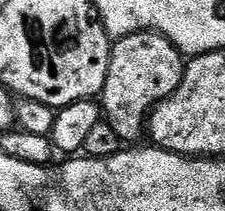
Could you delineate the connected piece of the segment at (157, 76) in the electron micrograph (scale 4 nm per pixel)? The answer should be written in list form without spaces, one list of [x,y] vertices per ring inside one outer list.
[[[133,33],[117,38],[110,50],[108,79],[100,94],[104,120],[120,135],[123,143],[138,143],[148,129],[150,110],[168,99],[180,87],[184,54],[164,35]]]

